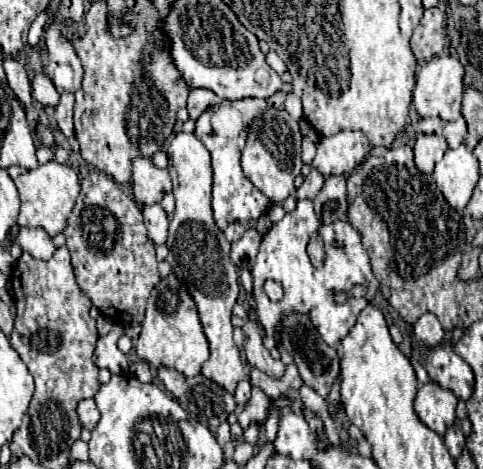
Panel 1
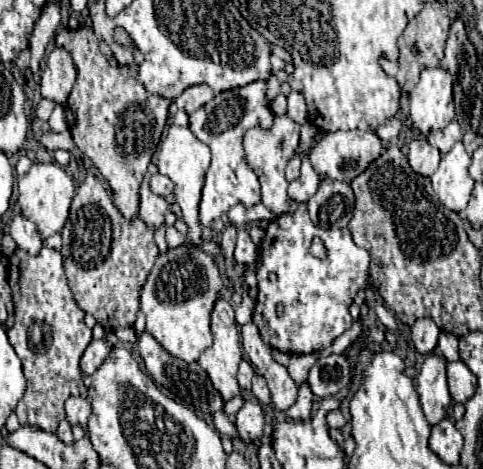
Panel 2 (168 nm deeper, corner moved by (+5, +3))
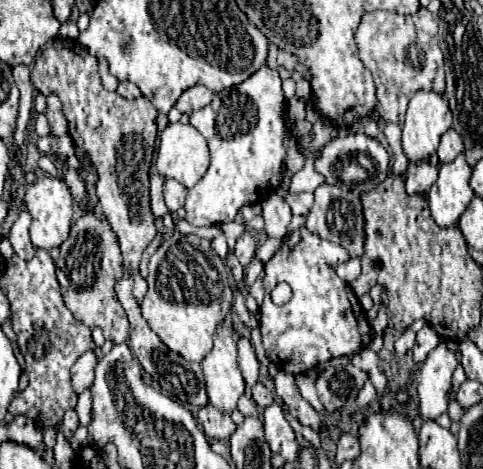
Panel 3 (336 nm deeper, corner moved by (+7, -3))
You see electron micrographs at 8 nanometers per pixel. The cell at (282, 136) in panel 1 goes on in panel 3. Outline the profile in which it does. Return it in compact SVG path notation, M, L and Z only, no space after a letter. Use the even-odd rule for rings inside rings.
M272 193L264 203L262 203L262 217L266 223L266 235L268 237L278 237L282 239L286 235L286 229L290 225L290 207L284 197L278 193Z

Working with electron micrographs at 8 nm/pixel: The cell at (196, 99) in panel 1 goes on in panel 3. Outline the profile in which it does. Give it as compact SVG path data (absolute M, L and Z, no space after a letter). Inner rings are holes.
M196 85L196 87L190 87L188 91L184 91L184 95L180 95L180 99L176 101L176 109L180 113L190 115L192 111L206 107L210 101L212 101L212 93L204 85Z

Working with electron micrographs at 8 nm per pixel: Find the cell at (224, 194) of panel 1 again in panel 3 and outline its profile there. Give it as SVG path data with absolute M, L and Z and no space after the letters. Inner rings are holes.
M262 67L260 71L256 71L256 75L252 75L252 79L246 79L244 83L218 93L208 107L202 107L190 115L190 125L204 135L212 157L206 175L186 195L184 207L186 207L186 221L190 225L204 227L204 225L228 223L236 217L242 205L260 203L260 197L264 201L272 191L276 191L276 187L283 180L282 161L286 157L286 149L282 143L282 137L286 133L284 107L286 105L278 73L268 67Z

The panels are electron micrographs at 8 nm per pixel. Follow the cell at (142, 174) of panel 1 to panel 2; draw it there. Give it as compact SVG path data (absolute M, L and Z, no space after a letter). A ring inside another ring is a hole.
M156 173L156 175L150 179L150 189L152 189L156 195L166 197L166 195L174 193L174 183L172 183L168 177L164 177L164 175Z

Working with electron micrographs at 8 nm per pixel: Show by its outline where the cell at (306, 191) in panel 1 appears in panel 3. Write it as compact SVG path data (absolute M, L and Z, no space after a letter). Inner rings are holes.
M288 193L286 201L292 209L292 215L308 215L314 203L314 195L312 193Z

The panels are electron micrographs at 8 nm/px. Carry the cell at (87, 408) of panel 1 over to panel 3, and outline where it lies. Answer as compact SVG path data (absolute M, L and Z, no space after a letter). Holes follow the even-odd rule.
M68 409L66 413L64 413L64 421L62 421L62 433L64 433L64 437L66 439L70 439L72 437L72 433L78 429L78 415L76 415L76 411L74 409Z

